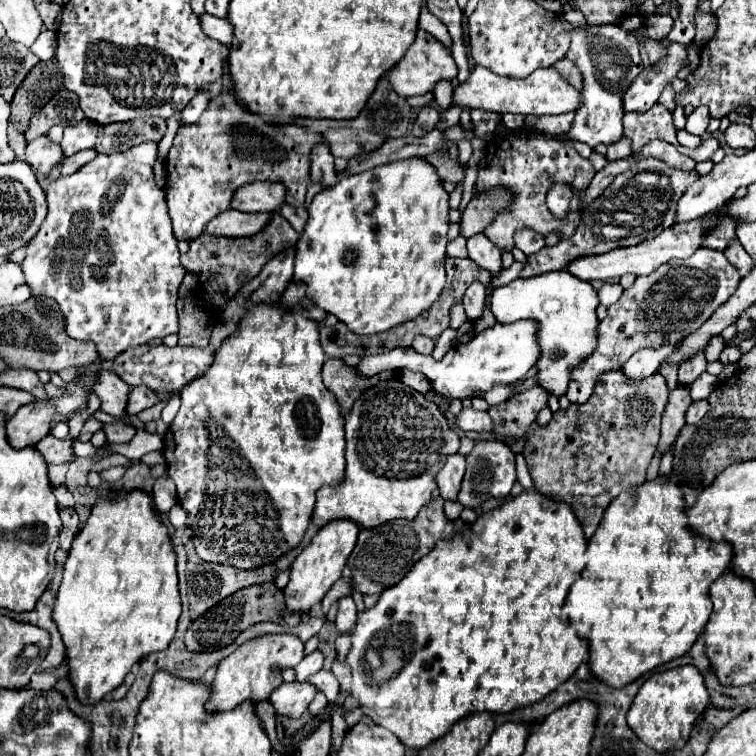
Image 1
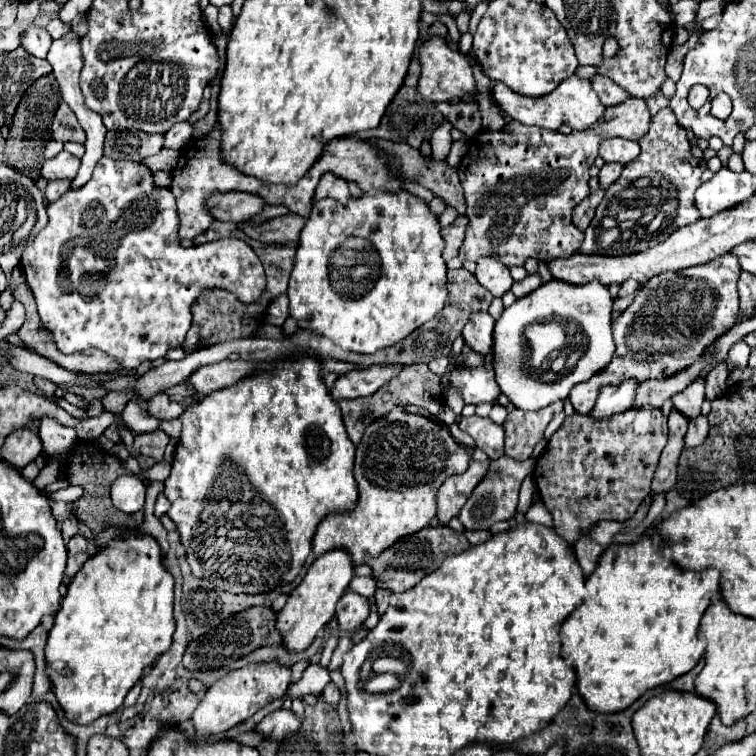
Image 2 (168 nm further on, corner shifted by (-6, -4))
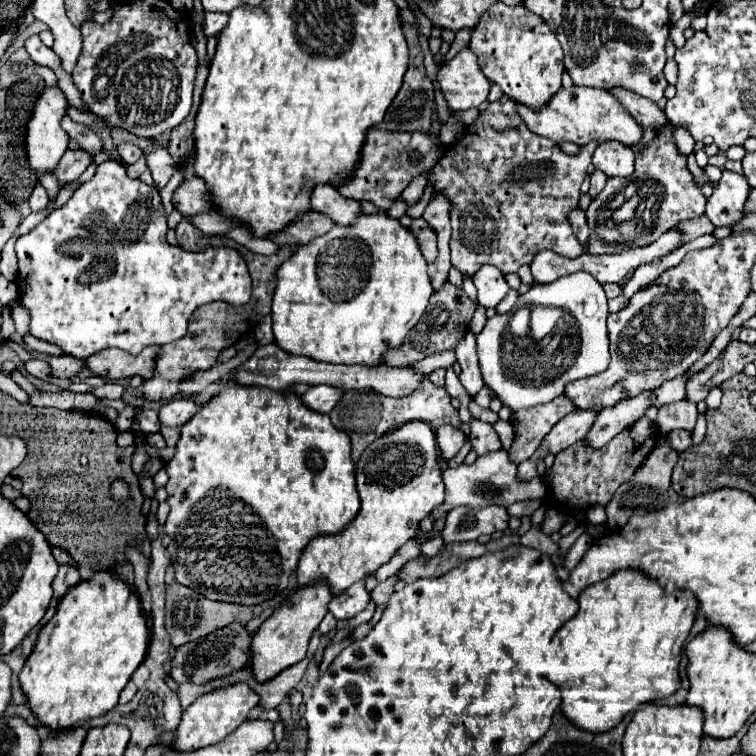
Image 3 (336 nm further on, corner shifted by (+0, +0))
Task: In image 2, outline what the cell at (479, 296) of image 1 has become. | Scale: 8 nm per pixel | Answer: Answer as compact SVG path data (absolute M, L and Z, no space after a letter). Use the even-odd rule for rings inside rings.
M474 313L470 321L466 323L462 335L464 341L480 353L488 353L492 347L492 331L494 331L494 319L490 313Z

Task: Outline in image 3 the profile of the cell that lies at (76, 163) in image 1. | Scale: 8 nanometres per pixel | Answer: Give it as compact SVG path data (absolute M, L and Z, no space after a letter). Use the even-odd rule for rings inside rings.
M36 185L34 191L32 191L32 195L30 195L30 199L28 199L28 203L30 203L30 209L32 209L32 211L42 211L42 209L46 209L46 205L48 205L46 189L44 189L42 185Z

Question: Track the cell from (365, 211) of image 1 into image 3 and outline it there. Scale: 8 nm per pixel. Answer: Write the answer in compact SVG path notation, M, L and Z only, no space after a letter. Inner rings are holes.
M384 211L378 215L360 215L350 227L334 225L324 237L300 245L278 269L272 301L274 343L292 355L306 355L314 361L336 365L382 365L384 353L400 347L408 331L426 311L432 295L426 267L428 263L418 249L416 237Z

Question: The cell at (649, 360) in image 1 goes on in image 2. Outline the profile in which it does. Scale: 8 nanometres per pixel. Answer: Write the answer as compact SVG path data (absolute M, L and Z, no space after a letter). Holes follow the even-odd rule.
M622 381L616 387L612 387L612 385L602 387L600 397L592 409L592 417L604 419L604 417L610 417L614 413L630 409L634 403L636 389L638 389L638 381Z

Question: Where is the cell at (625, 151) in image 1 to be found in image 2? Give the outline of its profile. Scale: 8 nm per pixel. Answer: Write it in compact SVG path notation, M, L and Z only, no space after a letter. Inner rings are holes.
M606 163L602 169L600 169L600 187L602 189L608 189L622 173L624 165L614 165L614 163Z

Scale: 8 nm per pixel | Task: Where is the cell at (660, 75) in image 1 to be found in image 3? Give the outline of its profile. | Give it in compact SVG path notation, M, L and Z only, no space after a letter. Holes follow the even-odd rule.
M502 95L498 101L490 103L488 109L482 111L472 125L468 125L464 137L458 139L450 151L446 147L444 157L428 175L428 183L434 185L434 191L446 195L452 205L452 267L456 267L462 275L472 277L482 265L494 265L506 275L516 273L522 265L528 265L542 249L552 249L568 259L582 255L584 249L568 225L568 213L578 207L580 185L586 177L594 149L596 145L590 143L580 149L578 157L566 155L558 145L554 145L554 141L532 133L524 125L516 103L510 97Z

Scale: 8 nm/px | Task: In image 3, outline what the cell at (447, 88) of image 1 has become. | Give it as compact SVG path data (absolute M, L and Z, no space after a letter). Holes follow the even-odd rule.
M418 175L412 185L408 185L402 193L402 201L406 201L408 205L414 205L422 199L422 193L424 193L424 187L426 187L426 175Z

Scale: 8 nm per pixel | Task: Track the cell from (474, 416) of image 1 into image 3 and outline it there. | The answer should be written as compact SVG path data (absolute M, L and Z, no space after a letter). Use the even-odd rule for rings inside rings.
M474 419L470 423L470 443L472 443L472 449L478 455L484 455L488 451L500 451L502 449L500 437L494 431L494 427L490 423L482 423L478 419Z

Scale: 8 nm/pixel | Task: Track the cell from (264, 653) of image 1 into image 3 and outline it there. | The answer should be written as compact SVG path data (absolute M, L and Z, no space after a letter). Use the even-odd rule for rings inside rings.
M246 685L226 687L226 689L218 689L218 691L212 691L212 693L206 693L206 695L198 697L188 709L184 709L180 725L176 729L176 735L174 735L174 739L168 747L172 747L174 751L184 753L184 751L196 751L196 749L220 743L240 723L246 721L248 711L252 707L256 707L258 701L260 701L260 697L254 691L250 691Z

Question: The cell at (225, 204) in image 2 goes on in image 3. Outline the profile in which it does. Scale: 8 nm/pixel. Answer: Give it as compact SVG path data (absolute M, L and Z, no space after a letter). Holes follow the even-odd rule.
M198 177L186 179L186 181L182 181L174 189L174 193L172 193L172 205L176 205L176 209L180 209L180 213L184 217L212 211L212 205L206 199L204 181L198 179Z

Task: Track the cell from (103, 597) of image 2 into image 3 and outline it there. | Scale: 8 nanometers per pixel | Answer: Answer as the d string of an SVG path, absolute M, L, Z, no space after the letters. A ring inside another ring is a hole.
M96 573L60 601L56 615L42 627L32 655L18 675L30 711L40 725L62 731L108 713L148 649L148 627L140 599L114 573Z

